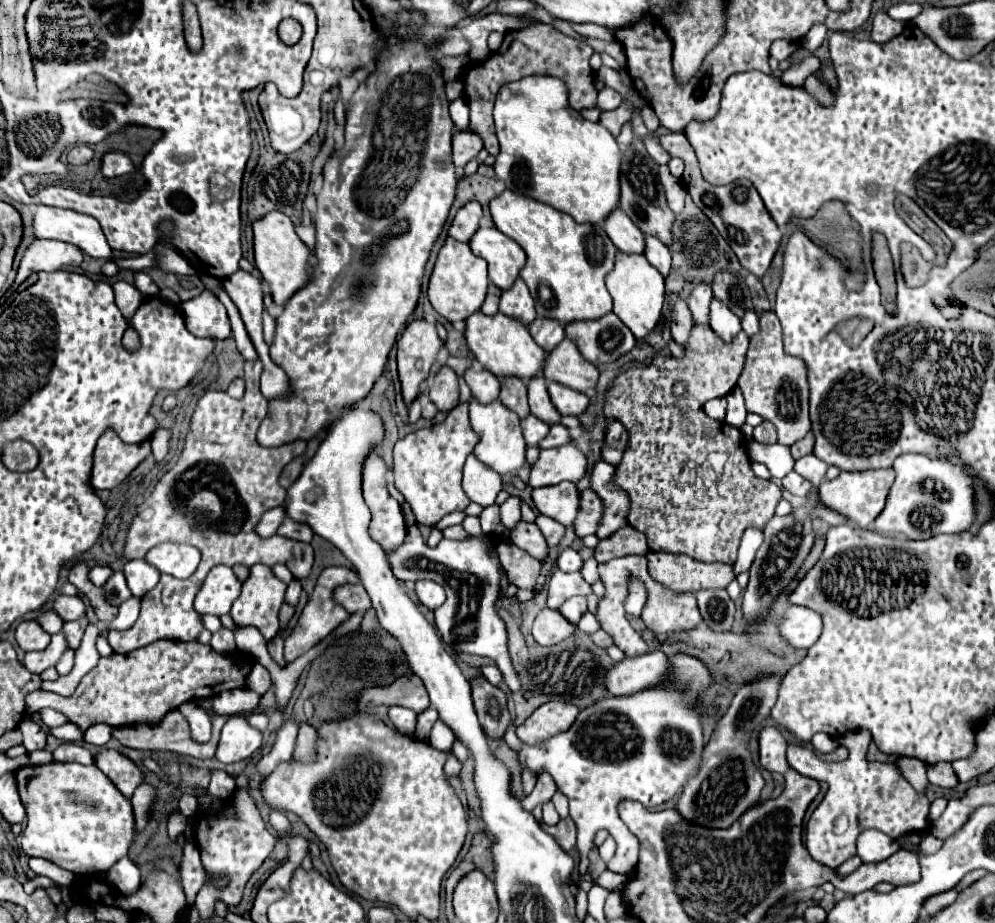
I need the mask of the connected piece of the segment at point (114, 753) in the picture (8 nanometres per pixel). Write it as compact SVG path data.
M108 748L100 750L96 754L96 766L128 798L132 798L132 792L142 784L140 768L130 758L122 756L118 750L108 750Z

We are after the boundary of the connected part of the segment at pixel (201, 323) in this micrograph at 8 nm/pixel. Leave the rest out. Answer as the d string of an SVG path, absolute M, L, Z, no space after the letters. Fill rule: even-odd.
M204 290L198 298L192 298L180 306L182 306L186 328L194 336L223 340L232 334L226 308L214 294Z

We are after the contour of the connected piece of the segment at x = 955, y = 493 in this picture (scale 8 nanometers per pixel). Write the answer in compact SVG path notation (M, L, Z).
M902 454L894 460L896 480L890 488L886 508L872 528L880 534L904 534L910 540L926 540L936 534L956 534L970 530L976 516L974 476L970 470L954 466L950 460L928 458L924 454Z

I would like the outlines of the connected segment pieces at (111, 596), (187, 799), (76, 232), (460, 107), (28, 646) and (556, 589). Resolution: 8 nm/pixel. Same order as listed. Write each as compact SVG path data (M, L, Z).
M123 571L114 572L108 578L108 582L105 583L104 590L106 599L115 606L119 606L123 601L132 596Z
M183 796L179 799L178 810L186 817L193 817L198 809L195 796Z
M36 206L34 230L38 238L74 244L92 258L112 258L102 228L92 216L64 208Z
M458 98L450 104L450 116L452 116L458 130L468 128L468 104L464 98Z
M36 620L20 622L20 626L16 628L16 642L24 652L42 650L50 644L50 634L46 634Z
M554 570L550 584L548 584L548 608L558 608L564 600L572 598L572 596L594 596L590 584L580 576L580 572L560 572Z

